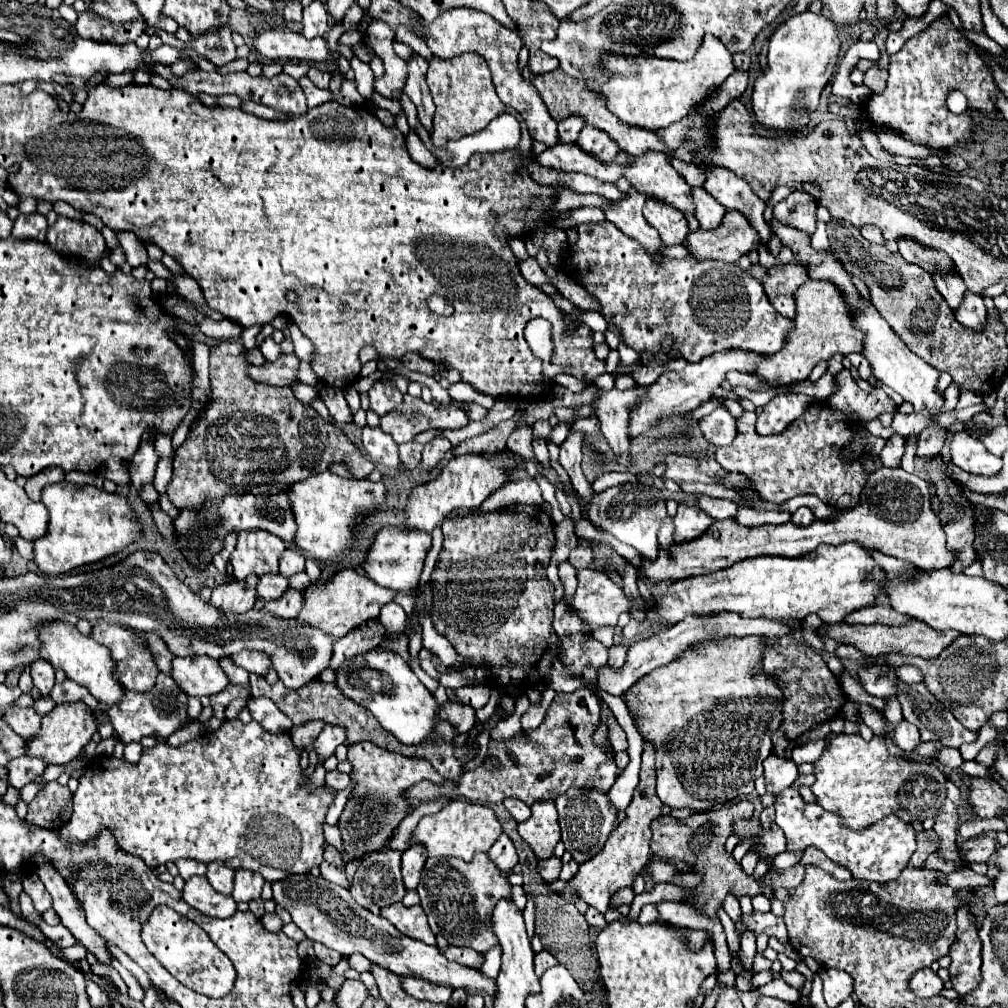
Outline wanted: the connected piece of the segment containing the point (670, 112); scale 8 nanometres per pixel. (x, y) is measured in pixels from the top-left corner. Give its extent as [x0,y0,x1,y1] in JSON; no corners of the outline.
[587,36,735,130]

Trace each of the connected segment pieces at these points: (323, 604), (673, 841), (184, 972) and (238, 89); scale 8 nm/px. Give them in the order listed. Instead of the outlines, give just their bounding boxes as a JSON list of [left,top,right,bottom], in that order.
[[295,568,397,640],[651,800,851,918],[143,908,235,998],[153,66,307,116]]

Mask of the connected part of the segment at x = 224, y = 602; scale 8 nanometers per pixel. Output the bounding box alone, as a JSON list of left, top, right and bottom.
[211,578,257,614]

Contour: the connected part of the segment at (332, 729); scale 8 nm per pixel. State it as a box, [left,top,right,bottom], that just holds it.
[313,724,347,760]

